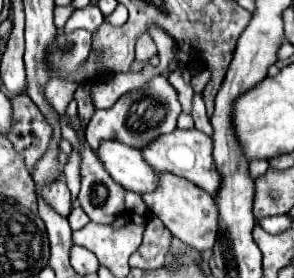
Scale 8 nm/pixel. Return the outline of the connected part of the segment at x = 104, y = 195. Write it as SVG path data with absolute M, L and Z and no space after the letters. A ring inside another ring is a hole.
M62 118L62 136L72 144L72 150L80 154L80 206L82 210L90 216L92 222L98 224L112 224L120 212L124 212L124 188L120 188L120 184L116 184L112 180L112 176L108 176L108 172L104 172L104 168L100 168L100 160L96 160L96 154L92 152L92 148L88 148L88 144L82 144L78 134L68 126L68 122Z

